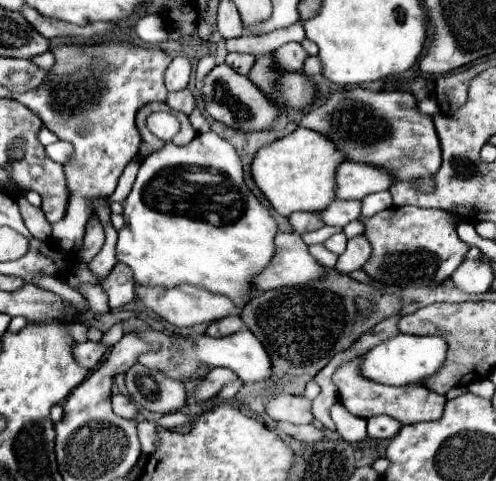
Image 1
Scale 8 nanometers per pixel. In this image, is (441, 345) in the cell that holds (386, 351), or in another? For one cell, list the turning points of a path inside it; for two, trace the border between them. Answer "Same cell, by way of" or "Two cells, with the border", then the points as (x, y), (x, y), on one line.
Same cell, by way of (392, 359)

